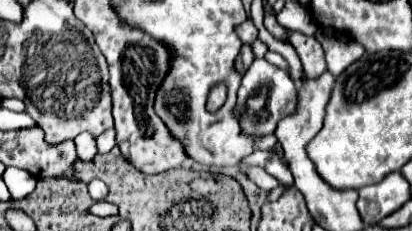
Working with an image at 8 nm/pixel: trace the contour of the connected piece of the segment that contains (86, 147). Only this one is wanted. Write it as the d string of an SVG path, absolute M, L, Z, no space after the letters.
M80 133L74 139L74 145L76 145L78 159L82 159L82 161L92 161L92 157L96 157L96 153L98 153L96 141L94 141L94 137L90 133Z

